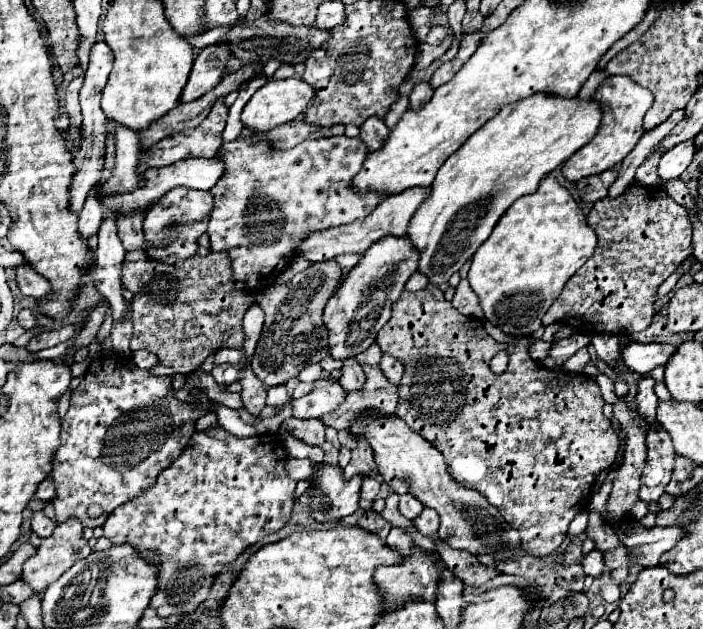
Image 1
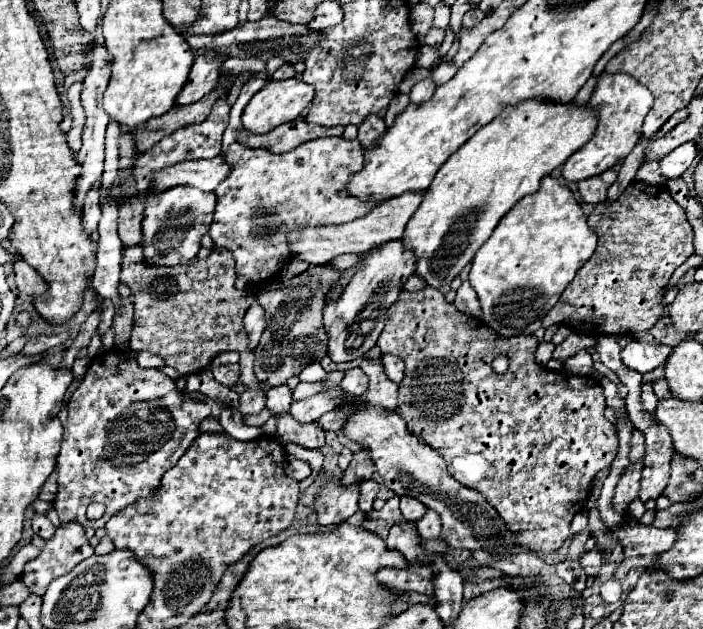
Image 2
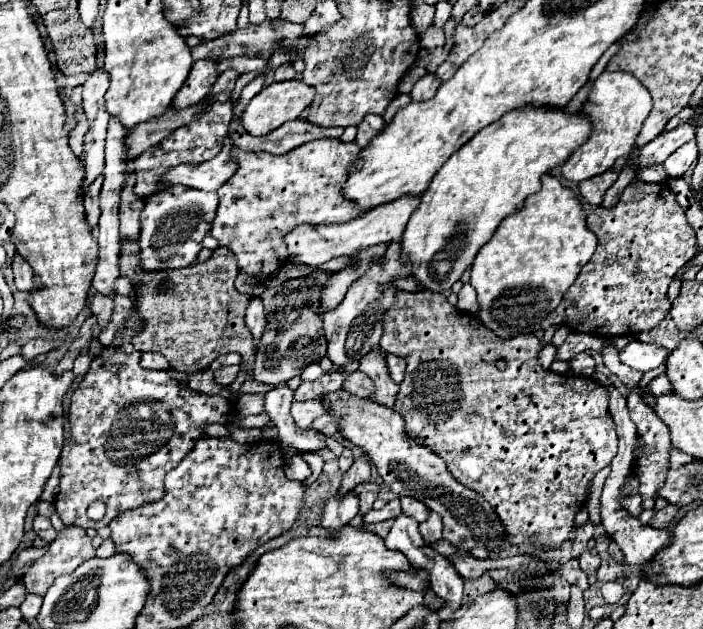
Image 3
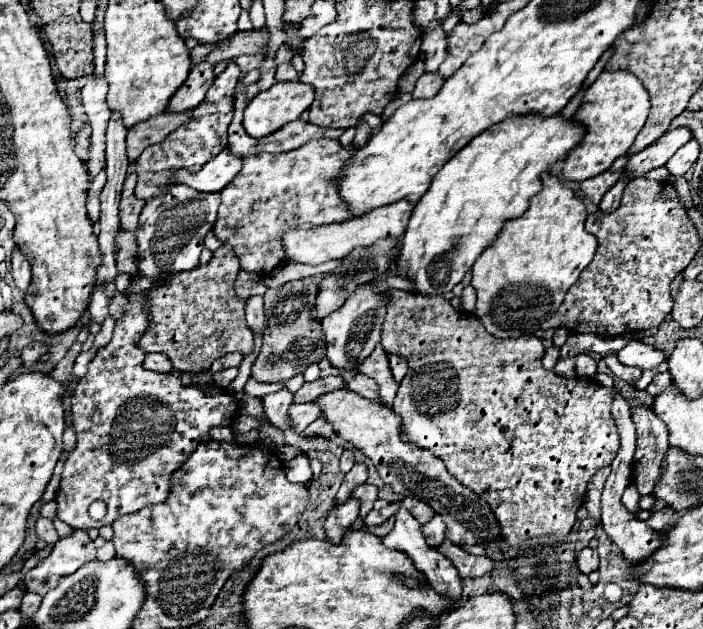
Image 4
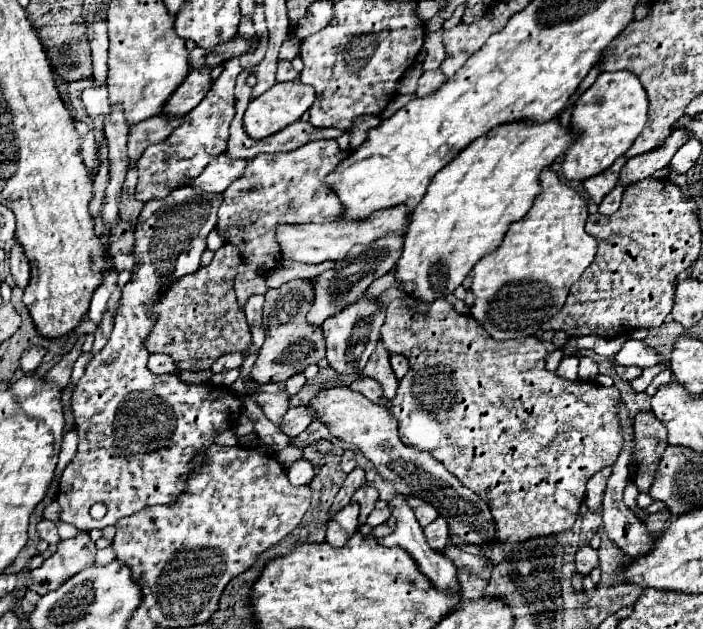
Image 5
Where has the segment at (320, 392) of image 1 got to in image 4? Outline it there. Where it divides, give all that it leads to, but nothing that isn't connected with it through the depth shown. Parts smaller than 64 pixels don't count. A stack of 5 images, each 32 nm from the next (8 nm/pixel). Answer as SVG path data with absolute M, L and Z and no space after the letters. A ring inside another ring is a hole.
M306 402L306 404L292 404L290 406L290 418L294 424L296 432L302 432L310 422L320 418L320 410L316 408L316 402Z

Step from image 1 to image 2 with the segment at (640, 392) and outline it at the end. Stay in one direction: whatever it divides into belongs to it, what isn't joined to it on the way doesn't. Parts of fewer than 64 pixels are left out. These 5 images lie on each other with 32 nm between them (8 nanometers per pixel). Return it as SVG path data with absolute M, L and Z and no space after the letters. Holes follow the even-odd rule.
M642 382L642 394L640 394L640 398L642 398L644 412L654 414L656 404L658 404L658 398L656 398L656 394L654 394L654 390L652 390L652 382Z

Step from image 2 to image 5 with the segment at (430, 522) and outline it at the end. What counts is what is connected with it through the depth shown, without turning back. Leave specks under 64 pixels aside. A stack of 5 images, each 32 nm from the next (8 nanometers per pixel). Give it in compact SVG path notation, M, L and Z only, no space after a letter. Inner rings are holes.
M438 516L432 524L428 524L428 528L424 528L424 536L432 550L444 550L444 546L448 544L448 524L442 520L442 516Z

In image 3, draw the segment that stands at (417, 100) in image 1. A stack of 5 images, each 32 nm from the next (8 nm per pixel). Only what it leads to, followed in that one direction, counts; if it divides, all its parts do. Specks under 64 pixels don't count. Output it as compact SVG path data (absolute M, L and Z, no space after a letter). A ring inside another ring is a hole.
M426 74L424 78L420 78L414 84L410 96L412 96L412 100L428 100L428 98L432 98L436 94L438 86L440 86L440 82L434 78L434 74Z

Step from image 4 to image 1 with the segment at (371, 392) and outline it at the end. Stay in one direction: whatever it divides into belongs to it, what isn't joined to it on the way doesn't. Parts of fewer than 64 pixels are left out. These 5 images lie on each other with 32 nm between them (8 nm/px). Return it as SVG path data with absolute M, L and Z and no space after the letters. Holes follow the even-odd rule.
M352 356L348 360L344 360L344 366L342 366L342 378L340 378L340 384L346 392L350 390L360 390L362 384L364 384L366 376L364 376L364 370L362 370L362 364Z

